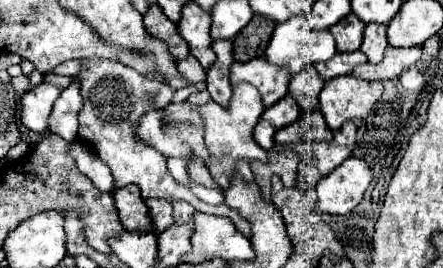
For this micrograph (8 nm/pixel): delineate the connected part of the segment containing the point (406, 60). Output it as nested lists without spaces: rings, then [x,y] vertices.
[[[388,45],[382,63],[372,65],[372,63],[364,63],[358,65],[352,75],[364,81],[388,81],[388,79],[398,79],[410,65],[414,65],[420,59],[420,47],[414,49],[398,49]]]

